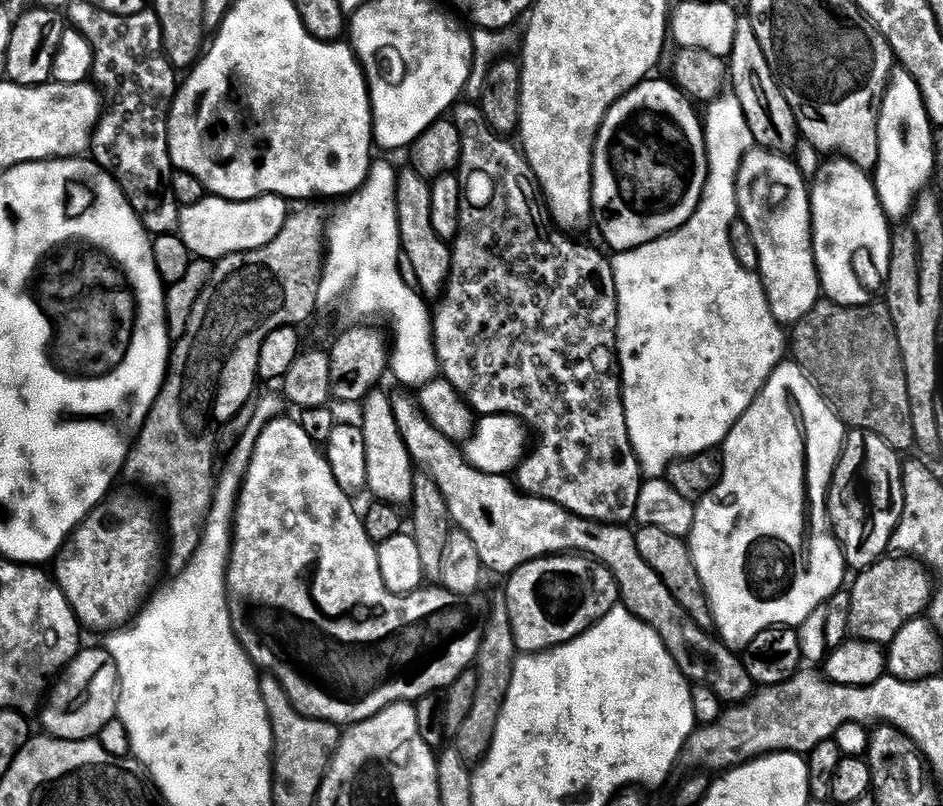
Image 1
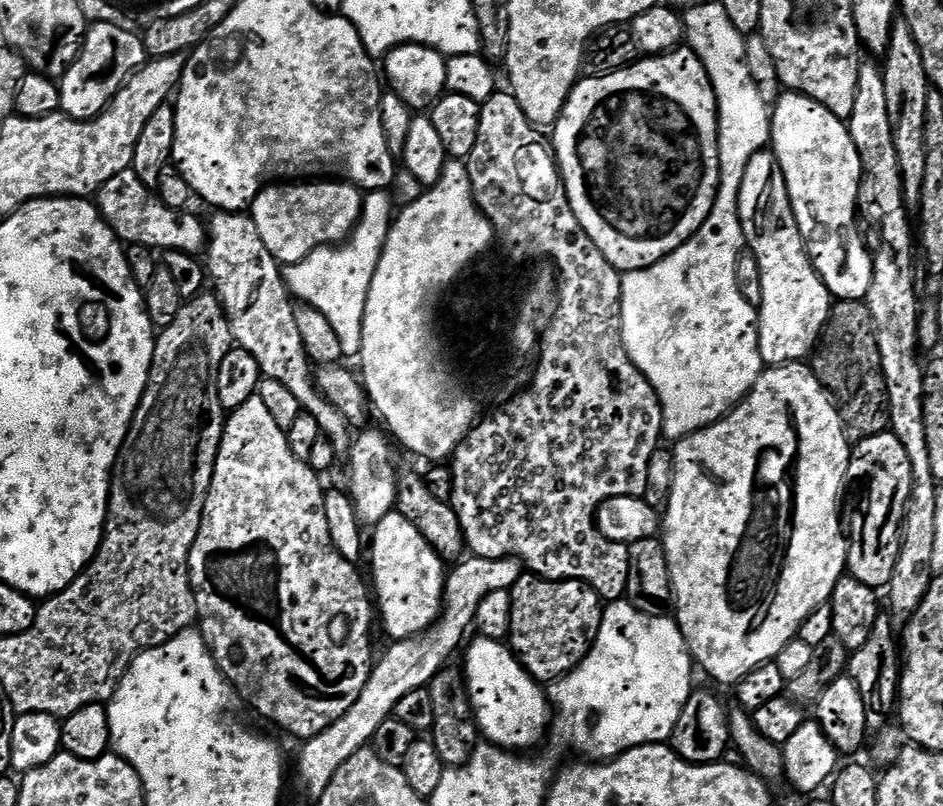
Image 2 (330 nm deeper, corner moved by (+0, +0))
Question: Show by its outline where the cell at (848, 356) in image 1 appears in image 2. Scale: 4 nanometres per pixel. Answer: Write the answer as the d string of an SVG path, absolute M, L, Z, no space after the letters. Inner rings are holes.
M836 300L833 303L828 325L820 333L820 343L814 349L810 367L840 411L840 421L849 441L872 440L889 431L882 354L878 350L874 318L864 300Z

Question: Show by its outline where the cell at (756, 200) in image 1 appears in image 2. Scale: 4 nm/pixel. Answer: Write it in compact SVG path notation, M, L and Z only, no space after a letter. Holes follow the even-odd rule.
M771 150L759 152L754 154L754 158L750 158L750 166L746 170L746 178L740 191L740 221L747 251L752 252L757 259L758 270L761 272L762 300L758 307L760 356L768 366L807 361L820 343L820 333L828 325L828 315L832 312L834 298L820 280L811 258L808 257L808 251L804 249L804 239L790 206L786 178L782 174L778 158Z

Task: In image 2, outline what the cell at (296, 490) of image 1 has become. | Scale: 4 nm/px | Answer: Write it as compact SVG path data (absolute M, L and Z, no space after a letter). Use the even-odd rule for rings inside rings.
M259 394L251 396L242 406L231 409L224 422L224 437L220 439L218 458L214 466L214 478L210 482L210 490L206 494L206 506L202 514L202 526L198 530L198 538L194 538L194 546L188 555L188 571L192 577L192 593L196 596L198 613L198 631L203 636L208 649L211 650L216 666L224 679L232 685L235 695L240 696L260 716L265 716L272 724L277 724L284 732L297 736L303 742L322 734L354 702L358 702L358 694L368 681L372 672L374 652L372 656L372 620L374 624L374 604L370 599L370 588L360 577L357 565L353 561L342 558L338 550L330 542L330 525L326 523L326 506L324 505L325 485L320 485L321 477L309 466L308 461L298 458L294 450L290 450L288 434L274 422L270 409L262 403Z

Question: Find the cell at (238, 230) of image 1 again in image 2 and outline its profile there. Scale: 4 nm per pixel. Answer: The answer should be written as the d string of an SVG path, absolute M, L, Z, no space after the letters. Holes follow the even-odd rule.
M132 167L114 174L110 182L95 193L94 203L104 215L104 221L125 245L140 245L151 250L185 252L187 256L199 257L208 243L205 221L199 220L192 210L171 208L161 202L153 189L147 188Z

